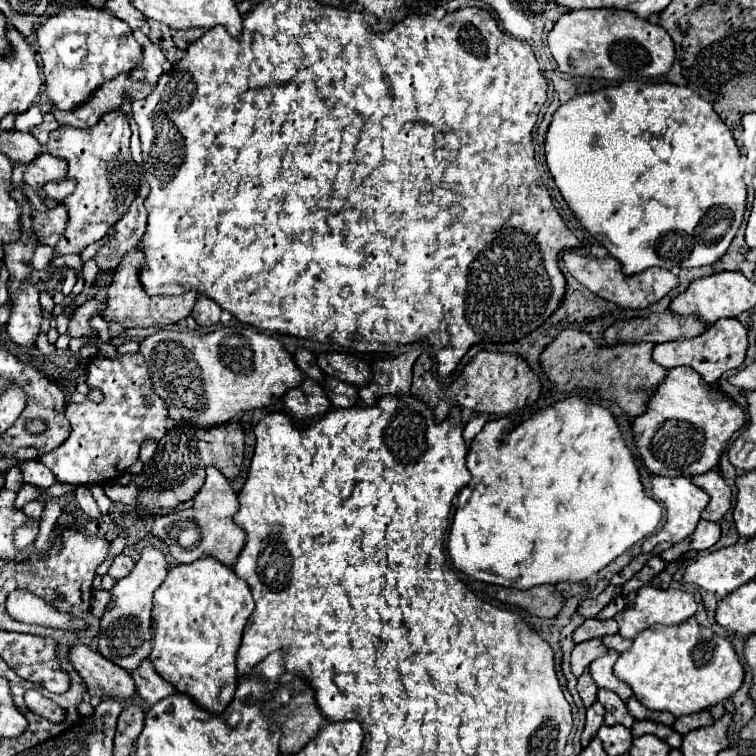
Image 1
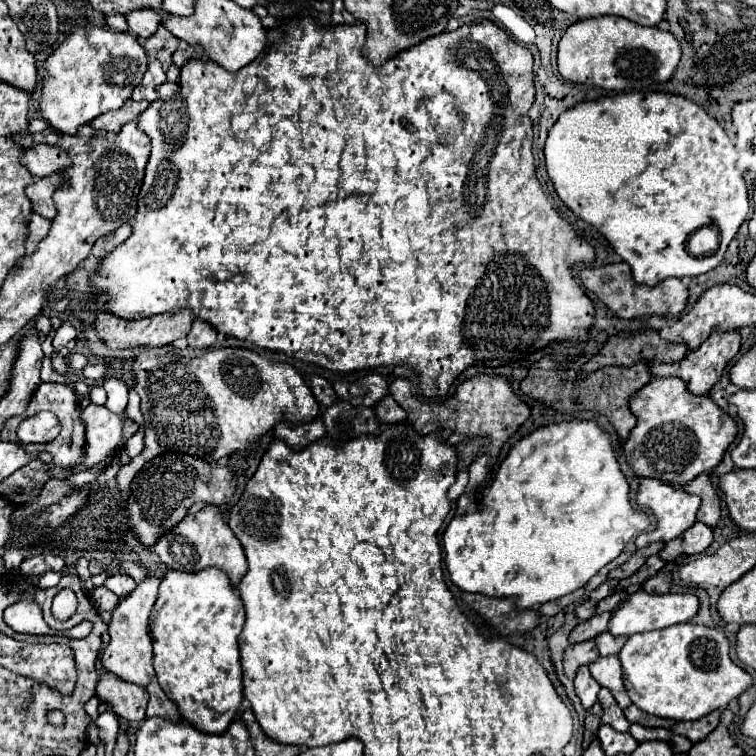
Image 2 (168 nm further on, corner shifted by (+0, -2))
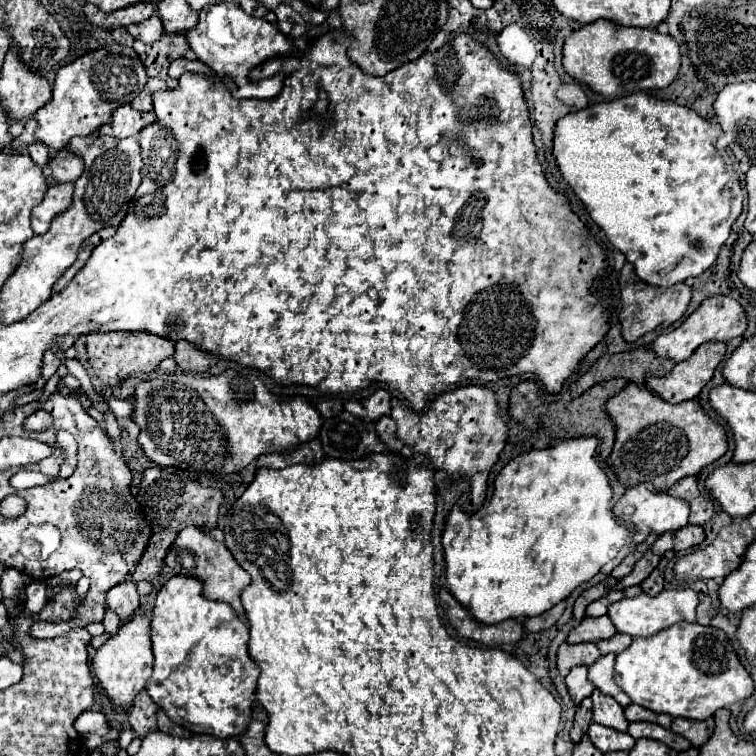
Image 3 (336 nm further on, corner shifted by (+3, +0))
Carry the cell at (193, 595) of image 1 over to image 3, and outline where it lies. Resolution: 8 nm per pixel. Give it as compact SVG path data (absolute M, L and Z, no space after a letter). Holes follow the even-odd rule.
M175 575L157 593L151 641L155 663L153 675L147 683L147 693L171 717L171 721L183 725L191 733L207 733L219 739L241 735L251 719L251 703L255 699L259 677L259 669L247 653L247 623L227 603L205 599L203 583L199 579Z

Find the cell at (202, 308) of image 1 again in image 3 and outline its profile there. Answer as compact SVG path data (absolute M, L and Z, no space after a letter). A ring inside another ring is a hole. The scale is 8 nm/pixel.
M179 341L175 345L175 361L183 371L201 373L201 371L207 371L209 365L217 361L217 355L207 355L205 351L199 351L199 347L195 347L193 343Z

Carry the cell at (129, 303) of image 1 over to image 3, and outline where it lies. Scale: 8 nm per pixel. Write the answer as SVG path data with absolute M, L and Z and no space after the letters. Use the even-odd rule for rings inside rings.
M93 331L85 339L87 339L85 345L87 345L89 363L93 365L95 375L101 377L101 381L107 385L115 385L129 375L145 377L165 357L173 355L173 351L175 351L175 343L171 343L171 339L163 339L163 337L151 335L147 331L111 331L111 333Z

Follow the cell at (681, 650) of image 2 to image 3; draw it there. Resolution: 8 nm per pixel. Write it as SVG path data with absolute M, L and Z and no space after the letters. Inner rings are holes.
M689 621L675 623L653 637L635 637L633 643L617 655L615 679L617 685L631 697L633 703L655 713L667 713L685 719L707 719L717 709L731 707L733 703L747 699L755 687L753 679L739 663L737 653L733 651L725 631Z

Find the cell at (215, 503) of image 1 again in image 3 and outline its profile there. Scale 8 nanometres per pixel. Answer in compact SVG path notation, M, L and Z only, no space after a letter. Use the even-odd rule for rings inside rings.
M185 527L173 547L167 551L165 555L165 565L177 573L177 575L189 575L189 577L199 577L205 583L207 589L207 599L213 601L225 601L229 603L239 615L243 615L243 605L239 599L239 593L251 583L251 577L245 569L241 569L237 565L237 561L233 559L231 551L227 551L225 543L215 541L213 537L207 535L207 531L203 531L201 527Z

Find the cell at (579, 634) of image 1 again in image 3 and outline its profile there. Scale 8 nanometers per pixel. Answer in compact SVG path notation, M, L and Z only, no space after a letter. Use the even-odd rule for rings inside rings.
M607 615L601 617L585 617L577 627L569 631L569 643L583 643L583 641L599 641L609 639L615 635L615 627Z

